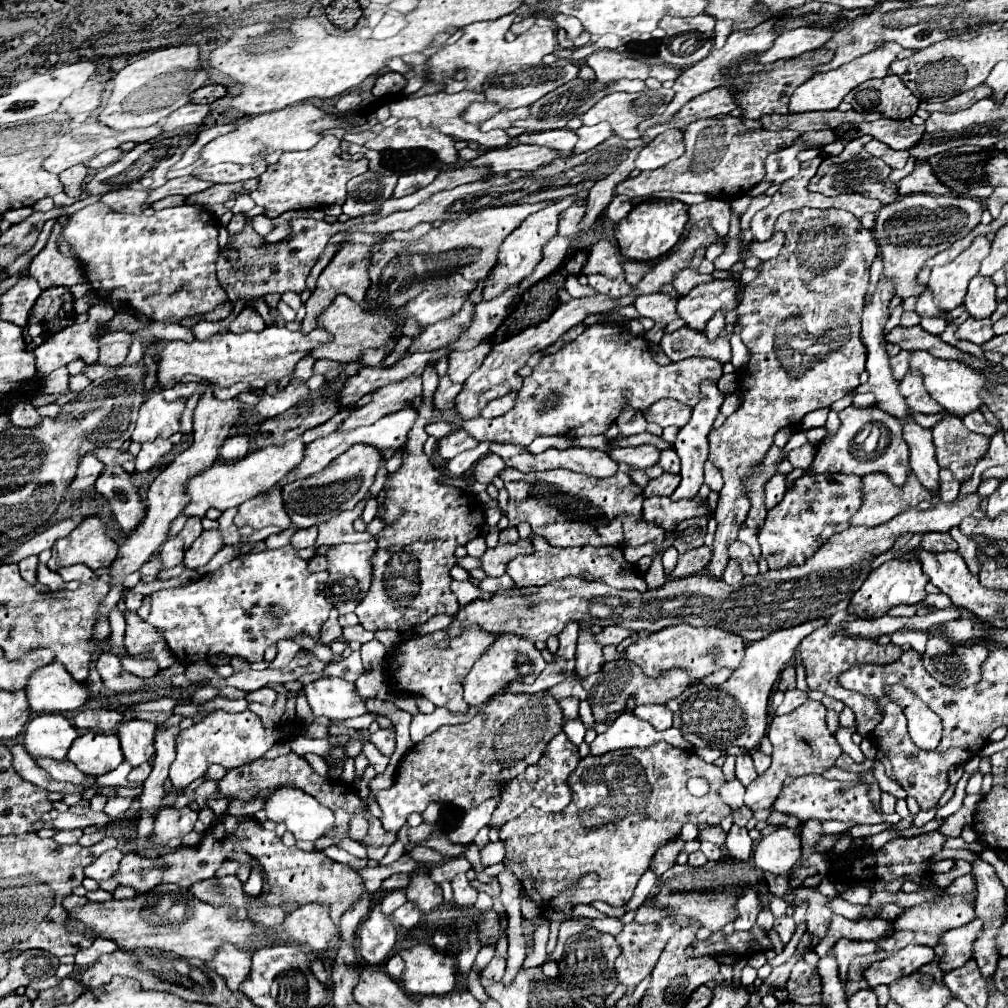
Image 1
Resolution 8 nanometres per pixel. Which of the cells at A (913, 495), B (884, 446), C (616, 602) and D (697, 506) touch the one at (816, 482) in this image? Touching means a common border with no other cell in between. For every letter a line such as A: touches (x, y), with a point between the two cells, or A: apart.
A: touches (860, 504)
B: touches (835, 472)
C: touches (812, 554)
D: apart

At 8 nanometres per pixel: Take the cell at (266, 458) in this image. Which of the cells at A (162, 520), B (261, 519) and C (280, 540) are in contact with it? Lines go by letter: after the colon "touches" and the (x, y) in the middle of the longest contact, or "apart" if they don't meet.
A: touches (188, 480)
B: touches (257, 495)
C: apart

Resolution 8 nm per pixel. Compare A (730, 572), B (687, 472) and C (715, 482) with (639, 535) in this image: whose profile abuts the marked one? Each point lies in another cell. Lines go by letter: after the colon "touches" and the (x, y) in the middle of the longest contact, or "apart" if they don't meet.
A: apart
B: apart
C: apart

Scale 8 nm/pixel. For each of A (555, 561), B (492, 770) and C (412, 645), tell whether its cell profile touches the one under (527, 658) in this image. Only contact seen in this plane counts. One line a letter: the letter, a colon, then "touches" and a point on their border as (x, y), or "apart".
A: apart
B: touches (494, 696)
C: touches (474, 663)

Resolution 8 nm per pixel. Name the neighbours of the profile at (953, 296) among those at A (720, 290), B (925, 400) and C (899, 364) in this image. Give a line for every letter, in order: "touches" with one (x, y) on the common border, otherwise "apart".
A: apart
B: apart
C: apart

